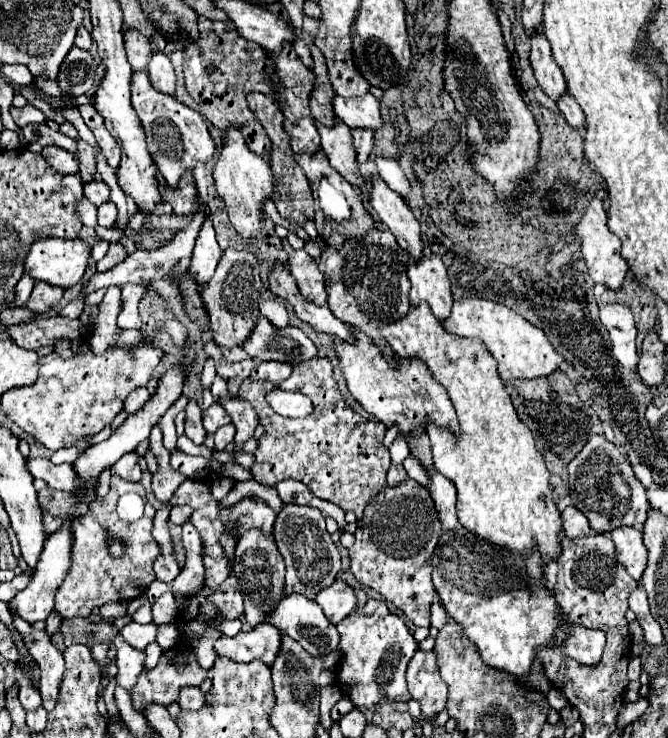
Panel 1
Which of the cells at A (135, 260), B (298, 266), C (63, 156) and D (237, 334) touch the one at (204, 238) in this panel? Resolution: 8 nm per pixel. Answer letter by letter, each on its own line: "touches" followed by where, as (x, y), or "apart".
A: touches (195, 239)
B: apart
C: apart
D: touches (214, 271)

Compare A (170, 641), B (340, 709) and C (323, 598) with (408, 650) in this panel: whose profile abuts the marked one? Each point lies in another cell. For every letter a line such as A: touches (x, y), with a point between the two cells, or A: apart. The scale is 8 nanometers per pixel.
A: apart
B: touches (350, 699)
C: touches (346, 616)

